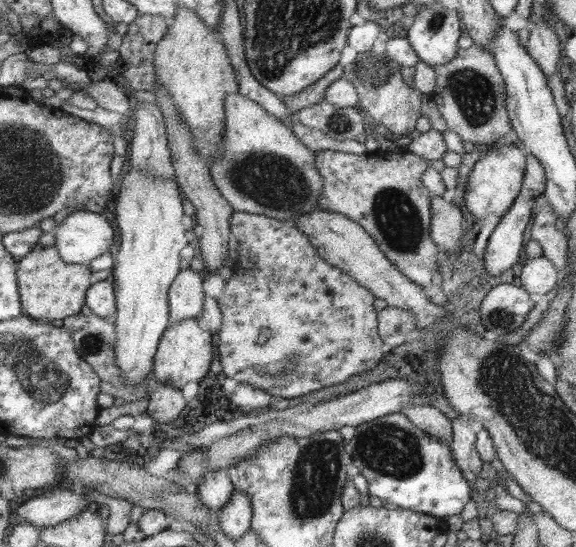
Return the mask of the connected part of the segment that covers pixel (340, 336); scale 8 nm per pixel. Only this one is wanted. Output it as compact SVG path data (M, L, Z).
M235 211L230 228L232 239L238 238L240 247L233 275L217 298L224 315L217 349L227 377L262 388L276 397L298 399L309 391L347 382L354 375L380 365L388 345L379 334L379 311L374 307L376 295L368 287L328 263L308 235L292 222Z

